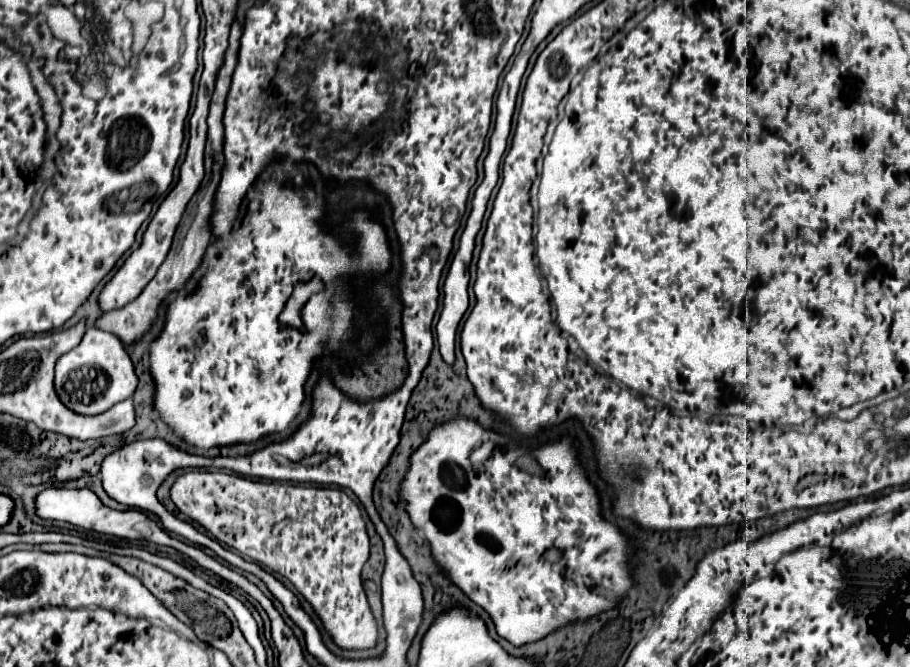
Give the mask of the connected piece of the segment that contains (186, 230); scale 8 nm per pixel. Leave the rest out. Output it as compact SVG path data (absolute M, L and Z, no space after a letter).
M238 21L232 23L232 31L230 31L230 43L228 43L228 49L224 53L224 63L216 75L216 83L214 83L214 93L212 93L212 99L210 99L210 113L208 113L208 139L206 139L206 153L204 153L204 169L206 169L206 175L202 179L202 185L200 189L194 193L194 197L190 199L190 203L186 205L186 211L182 215L182 221L178 223L176 227L176 233L174 233L174 241L172 241L172 247L170 247L170 253L168 257L164 259L164 263L160 265L158 273L154 275L154 279L144 287L144 291L132 301L128 303L126 307L122 309L116 309L116 311L110 311L110 313L104 313L98 321L96 321L96 327L102 329L102 331L110 331L114 335L118 335L126 345L134 345L138 343L148 331L150 327L154 325L154 319L158 317L158 309L162 305L162 301L174 293L174 291L180 291L186 287L188 279L194 275L194 271L198 269L198 265L202 263L202 257L204 257L204 251L206 247L210 245L210 231L208 231L208 223L210 223L210 209L212 209L212 197L216 193L216 187L218 187L218 181L220 181L220 171L222 171L222 141L224 141L224 125L222 125L222 113L224 113L224 105L226 105L226 93L230 89L230 77L234 73L234 67L236 67L236 53L238 53L238 41L240 41L240 35L242 35L242 27Z

